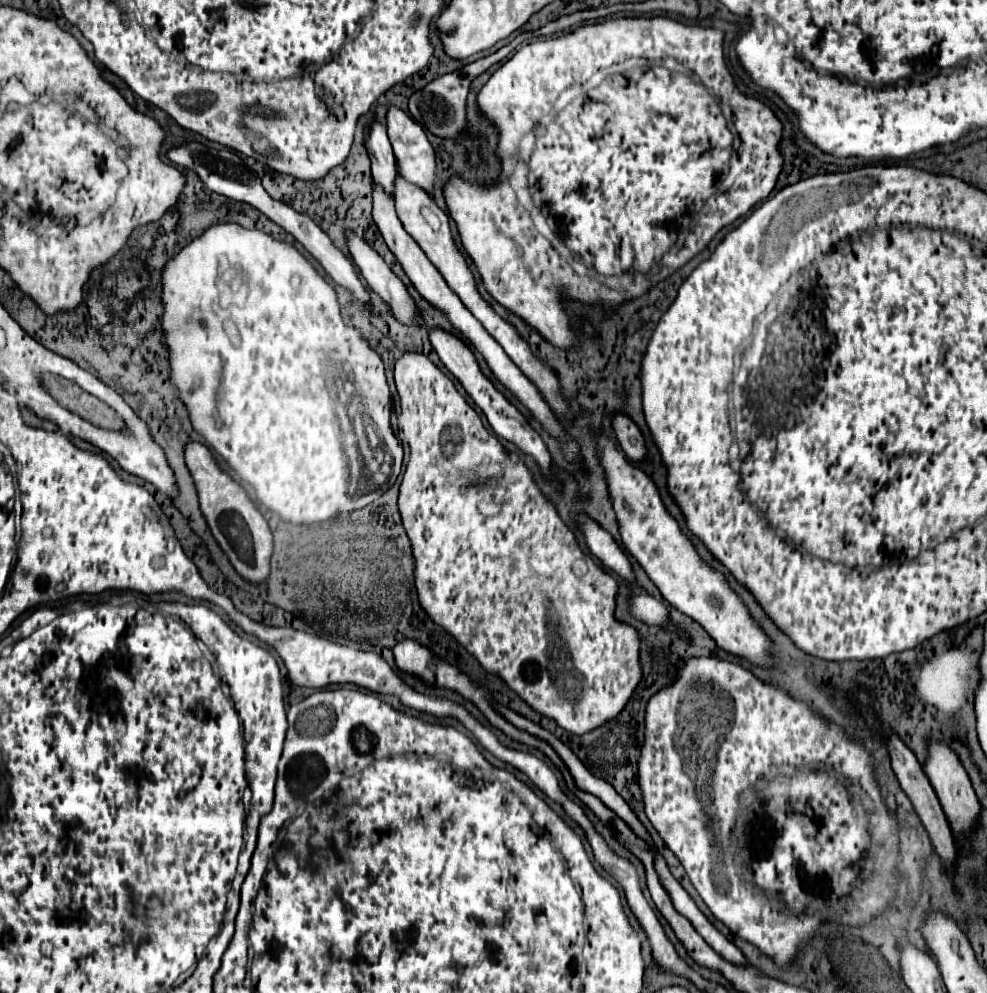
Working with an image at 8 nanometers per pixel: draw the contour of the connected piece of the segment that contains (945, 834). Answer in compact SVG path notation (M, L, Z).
M890 733L890 741L886 741L886 745L888 745L892 769L894 769L896 777L898 777L898 781L900 781L904 793L910 797L910 801L912 801L916 813L920 815L920 819L922 819L922 823L924 823L924 827L926 827L926 831L928 831L928 835L930 835L930 839L932 839L934 851L942 857L944 865L950 867L950 865L954 863L954 857L956 857L956 847L954 847L952 829L950 829L950 825L948 825L948 819L946 819L946 815L944 815L944 811L942 811L942 807L940 807L940 801L938 801L938 797L936 797L936 793L934 793L934 789L932 789L928 777L926 777L924 771L922 771L922 765L918 763L916 755L904 745L904 741L902 741L896 733Z

